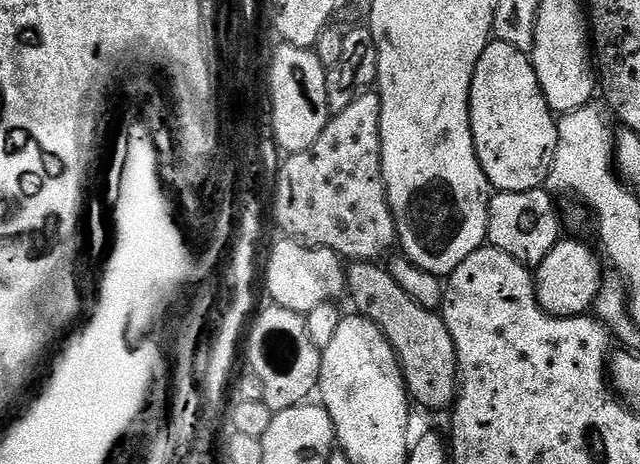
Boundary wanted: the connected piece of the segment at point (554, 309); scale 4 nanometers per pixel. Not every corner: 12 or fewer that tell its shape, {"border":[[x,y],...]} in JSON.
{"border":[[564,237],[534,278],[547,315],[595,308],[602,273],[586,246]]}

